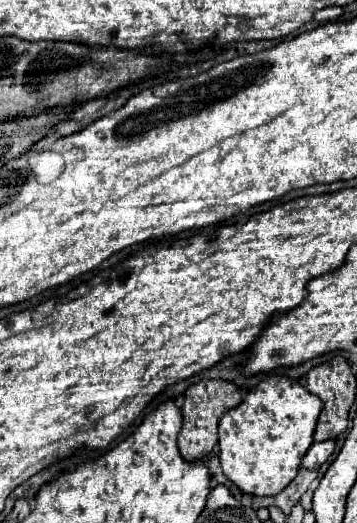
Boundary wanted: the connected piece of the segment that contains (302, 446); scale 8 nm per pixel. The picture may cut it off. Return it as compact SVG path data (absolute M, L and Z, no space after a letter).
M275 375L261 381L237 409L231 409L219 421L219 459L225 477L249 495L281 493L295 479L301 459L313 443L321 409L321 399L295 379Z

